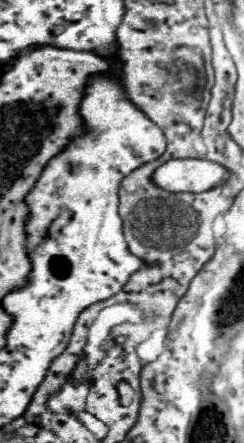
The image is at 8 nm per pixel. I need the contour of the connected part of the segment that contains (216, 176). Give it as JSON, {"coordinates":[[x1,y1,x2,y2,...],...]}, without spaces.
{"coordinates":[[168,160,154,172,154,182,168,192,206,192,226,182,228,170,210,160]]}

